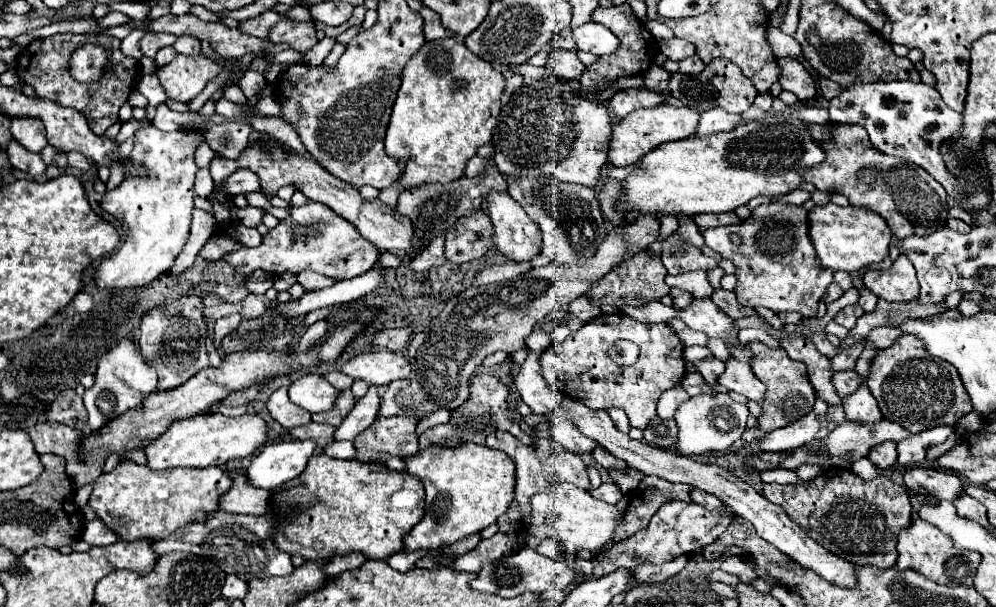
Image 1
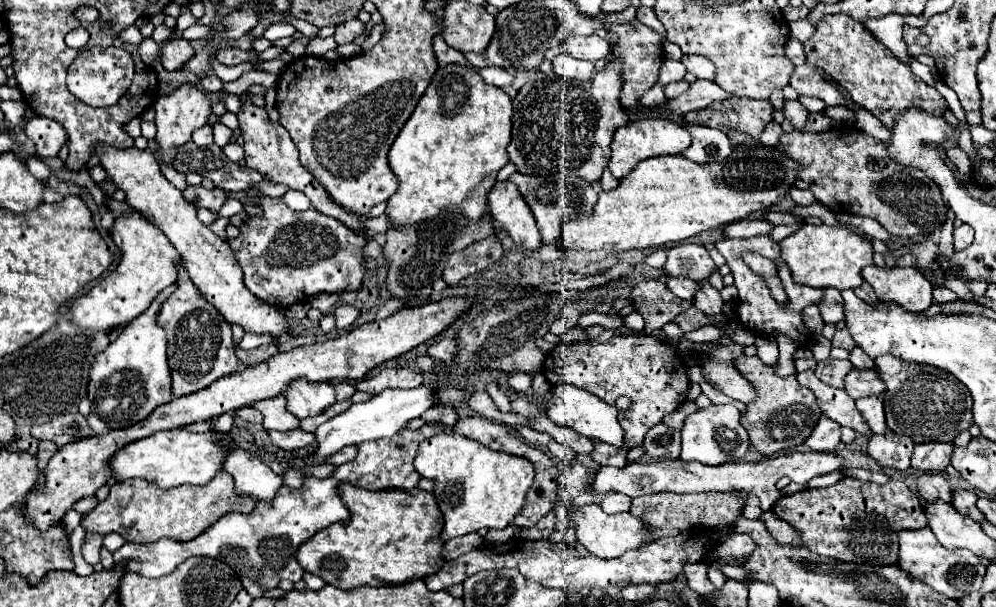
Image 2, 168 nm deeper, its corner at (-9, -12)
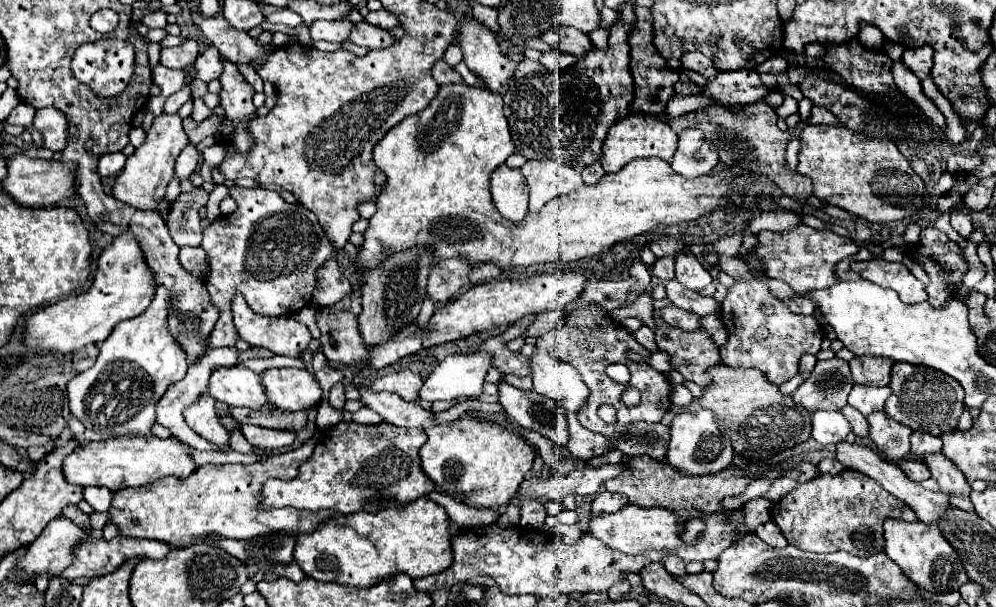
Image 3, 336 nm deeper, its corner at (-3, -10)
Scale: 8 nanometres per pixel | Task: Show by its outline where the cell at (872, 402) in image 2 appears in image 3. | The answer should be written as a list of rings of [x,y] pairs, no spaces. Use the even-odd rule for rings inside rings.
[[[853,386],[849,394],[849,404],[857,408],[863,416],[869,416],[873,412],[881,412],[887,398],[891,394],[889,386],[873,388],[873,386]]]

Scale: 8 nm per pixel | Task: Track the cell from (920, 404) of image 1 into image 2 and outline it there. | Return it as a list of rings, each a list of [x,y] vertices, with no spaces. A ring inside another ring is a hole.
[[[879,356],[875,360],[879,376],[887,384],[885,390],[885,414],[887,426],[909,436],[915,444],[925,442],[953,442],[959,432],[973,424],[971,418],[971,394],[955,376],[945,370],[923,366],[915,362],[905,362],[895,356]]]

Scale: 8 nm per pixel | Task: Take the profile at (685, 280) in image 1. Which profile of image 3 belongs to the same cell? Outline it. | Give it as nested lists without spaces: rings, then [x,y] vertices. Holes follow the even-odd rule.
[[[659,258],[653,266],[653,274],[659,280],[675,280],[675,260],[673,258]]]

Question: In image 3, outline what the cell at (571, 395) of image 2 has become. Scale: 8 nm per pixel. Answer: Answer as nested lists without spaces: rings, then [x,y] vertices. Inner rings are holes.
[[[557,329],[550,330],[537,340],[537,354],[531,356],[533,386],[537,394],[557,400],[565,412],[577,414],[587,404],[589,388],[575,368],[569,368],[569,364],[561,360],[553,360],[556,334]]]

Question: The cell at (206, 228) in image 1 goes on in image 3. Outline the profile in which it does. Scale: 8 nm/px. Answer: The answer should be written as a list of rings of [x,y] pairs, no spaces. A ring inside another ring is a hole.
[[[157,286],[157,294],[155,294],[151,306],[141,316],[137,316],[137,320],[125,320],[125,324],[117,324],[117,328],[113,328],[113,332],[109,334],[109,340],[105,340],[101,344],[97,362],[89,370],[85,370],[69,380],[67,392],[69,392],[71,414],[77,416],[85,424],[85,428],[91,428],[103,436],[107,436],[107,434],[123,436],[127,432],[139,432],[139,434],[147,436],[151,432],[151,426],[155,422],[157,402],[167,392],[167,388],[171,384],[179,382],[187,372],[185,352],[181,352],[181,348],[177,348],[177,342],[173,340],[173,336],[169,334],[169,328],[167,328],[169,304],[171,304],[169,292],[165,292],[165,288],[161,288],[161,286]]]

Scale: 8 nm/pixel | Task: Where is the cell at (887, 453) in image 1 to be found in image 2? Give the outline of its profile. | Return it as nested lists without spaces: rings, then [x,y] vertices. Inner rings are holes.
[[[887,430],[885,434],[873,434],[869,440],[869,456],[885,468],[907,470],[911,466],[913,442],[905,434],[895,434]]]

